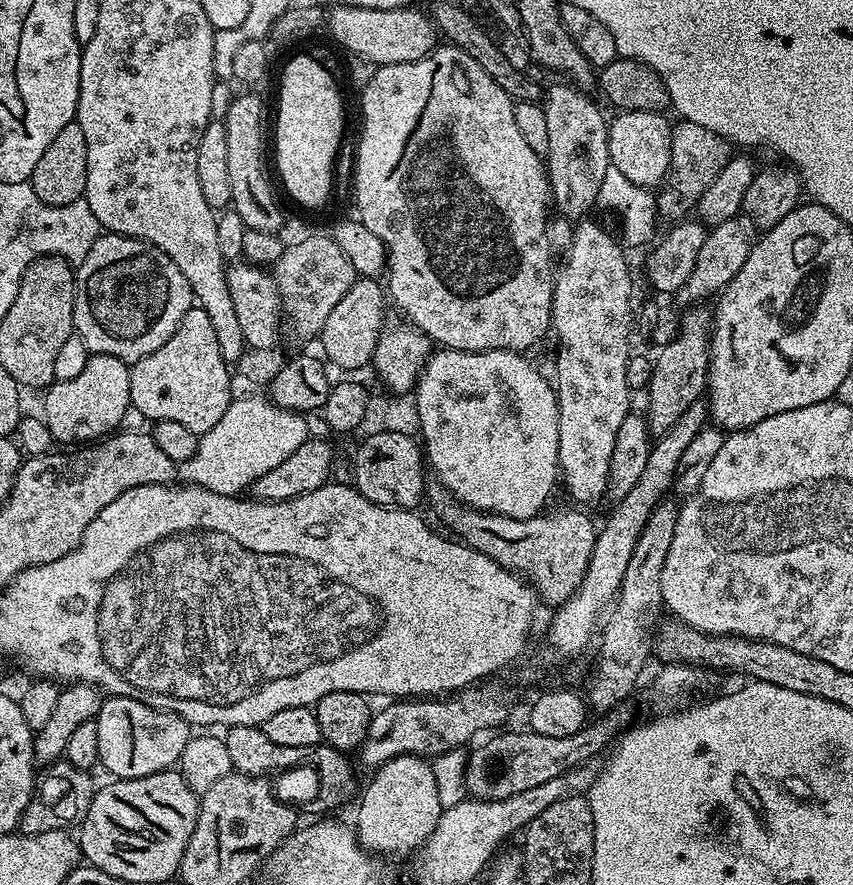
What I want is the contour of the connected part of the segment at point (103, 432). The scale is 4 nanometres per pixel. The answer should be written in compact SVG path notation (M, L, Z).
M89 355L82 370L62 382L55 381L45 391L43 419L57 442L92 442L115 431L130 410L129 363L113 355Z

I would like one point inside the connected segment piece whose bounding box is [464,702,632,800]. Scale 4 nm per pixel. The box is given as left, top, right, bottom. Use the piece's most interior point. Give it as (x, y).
(505, 765)

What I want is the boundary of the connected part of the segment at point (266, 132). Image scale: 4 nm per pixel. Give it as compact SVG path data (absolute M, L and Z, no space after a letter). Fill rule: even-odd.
M252 90L246 92L245 96L234 97L228 113L222 116L226 126L226 142L230 146L231 207L236 208L236 216L244 223L245 229L279 233L284 224L284 212L272 189L274 176L270 171L270 112L264 109L262 97L255 96Z

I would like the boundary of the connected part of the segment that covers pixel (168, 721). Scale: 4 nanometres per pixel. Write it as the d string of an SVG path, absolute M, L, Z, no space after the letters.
M108 696L100 705L96 718L98 730L99 763L109 772L109 777L129 780L146 774L169 771L179 765L182 750L194 732L187 720L178 714L146 706L134 698Z

